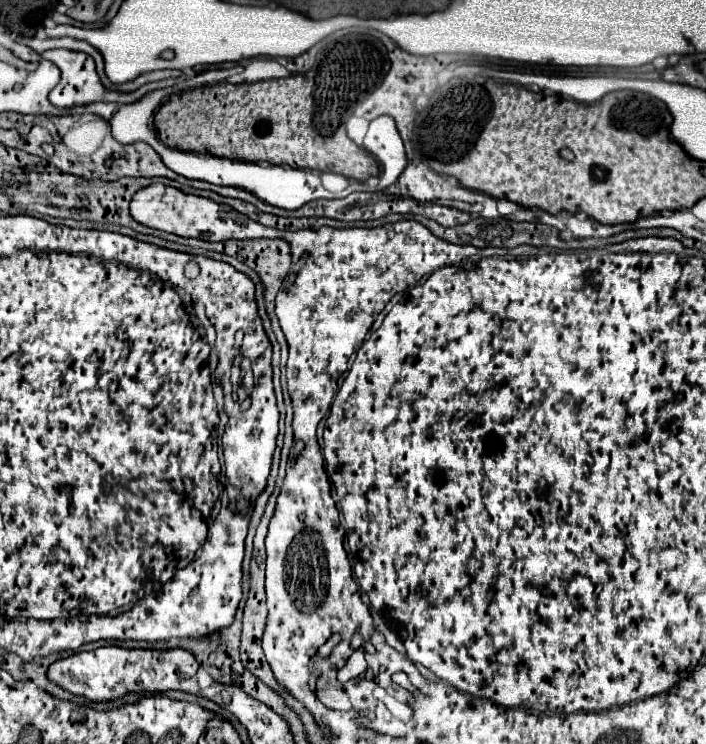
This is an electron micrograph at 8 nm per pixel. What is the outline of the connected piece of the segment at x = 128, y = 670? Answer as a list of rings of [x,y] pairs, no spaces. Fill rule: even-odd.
[[[101,647],[87,653],[75,653],[71,657],[51,663],[47,669],[47,679],[73,695],[81,695],[89,701],[103,703],[121,699],[127,693],[147,693],[147,691],[161,693],[169,689],[179,689],[199,695],[195,673],[197,673],[197,661],[191,653],[183,649],[155,651],[155,649]],[[135,673],[139,673],[139,681],[135,679]]]

